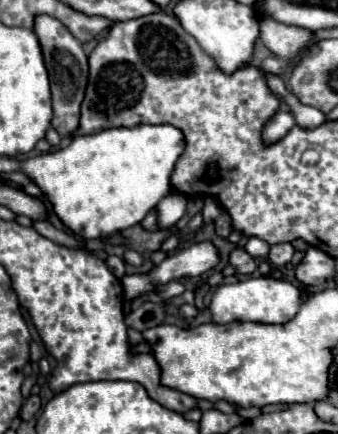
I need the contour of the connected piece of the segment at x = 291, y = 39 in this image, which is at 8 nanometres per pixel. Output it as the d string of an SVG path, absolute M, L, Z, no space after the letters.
M263 19L261 21L261 41L277 55L277 59L263 59L261 69L267 73L279 73L287 59L297 57L299 51L311 43L313 31L301 29L301 27L291 27L277 23L273 19Z

